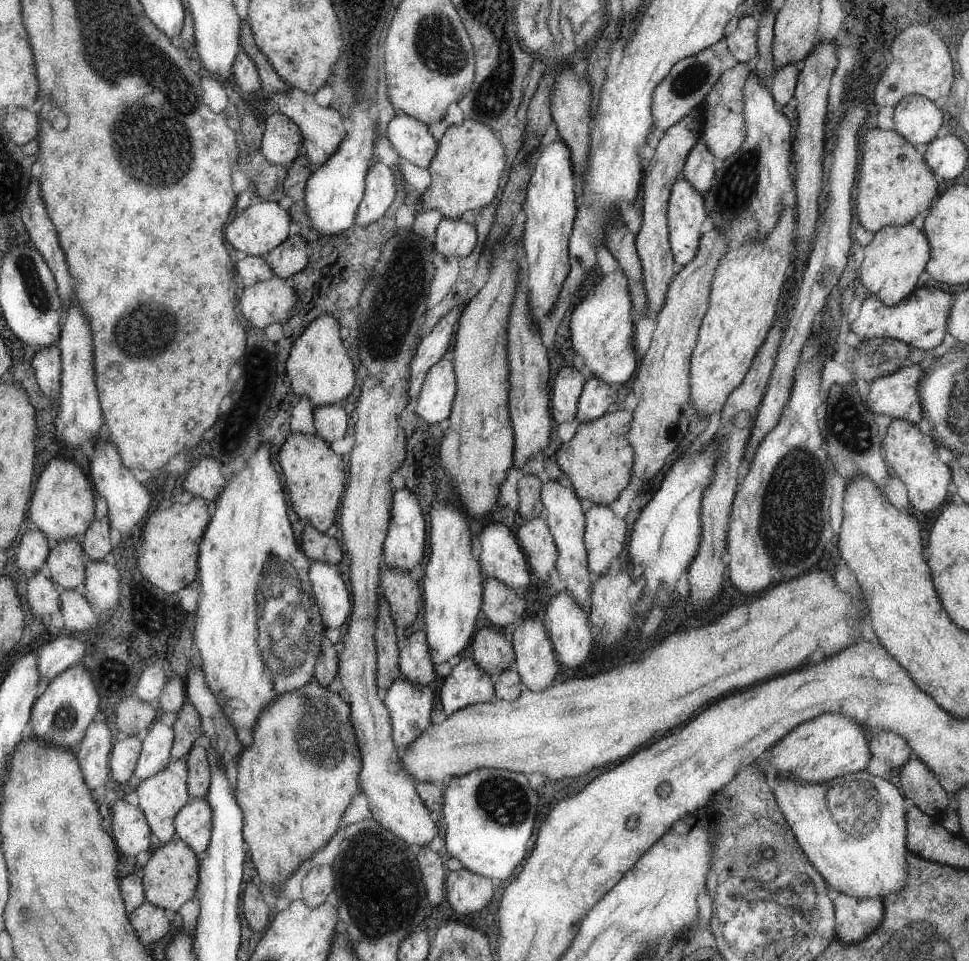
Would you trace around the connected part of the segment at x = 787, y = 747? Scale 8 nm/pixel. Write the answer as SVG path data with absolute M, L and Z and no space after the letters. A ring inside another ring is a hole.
M820 714L820 718L814 718L812 722L806 722L804 726L798 726L772 748L772 754L766 760L754 766L759 767L766 775L769 766L776 772L777 778L795 779L796 782L808 782L808 784L824 784L844 777L848 773L866 771L870 762L868 740L864 734L864 728L856 722L855 718L848 718L843 714Z

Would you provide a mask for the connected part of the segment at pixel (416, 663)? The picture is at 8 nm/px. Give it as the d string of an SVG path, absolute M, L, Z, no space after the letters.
M420 629L411 635L407 635L407 639L406 646L400 648L400 658L403 660L399 662L400 670L403 671L405 678L399 678L387 690L386 696L384 696L384 702L387 704L391 714L391 722L393 723L395 746L400 752L406 750L412 742L416 742L416 738L420 738L420 734L424 734L424 730L428 730L432 726L430 724L430 714L432 714L432 708L434 708L434 692L428 688L428 684L436 678L436 674L434 674L434 661L431 658L431 646L426 631Z

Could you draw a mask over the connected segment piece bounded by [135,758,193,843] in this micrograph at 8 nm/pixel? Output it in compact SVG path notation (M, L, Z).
M184 758L176 759L176 762L172 762L162 772L141 781L135 791L138 794L137 806L146 815L150 827L155 832L158 840L167 843L176 832L175 817L178 816L183 806L193 800L187 786L187 760Z

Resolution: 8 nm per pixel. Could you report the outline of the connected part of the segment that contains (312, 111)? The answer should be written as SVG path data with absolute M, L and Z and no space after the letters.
M290 88L288 92L270 94L267 100L272 100L272 102L276 103L278 105L278 113L287 115L303 131L304 146L308 150L306 156L308 156L310 164L315 168L330 160L332 154L339 150L340 145L344 142L344 138L347 137L342 116L332 107L323 106L303 90Z

